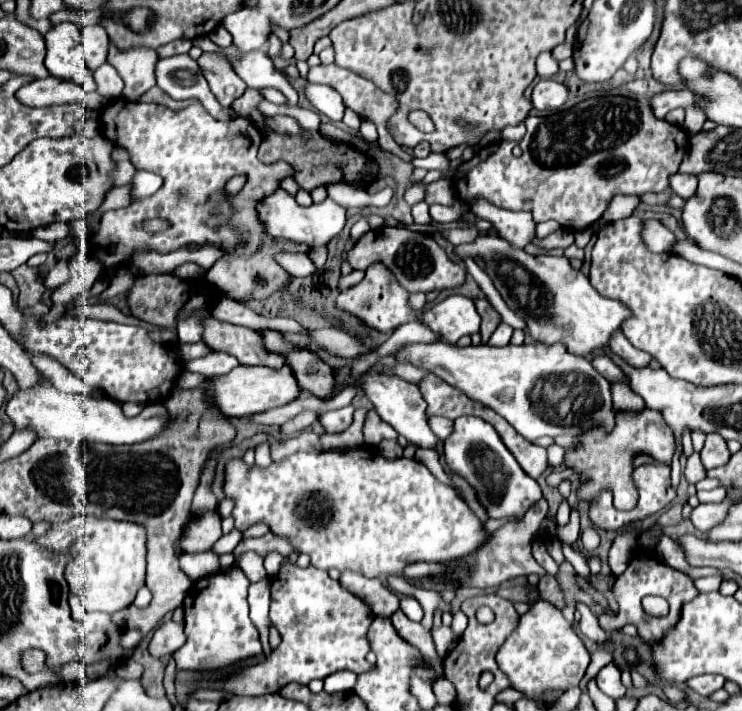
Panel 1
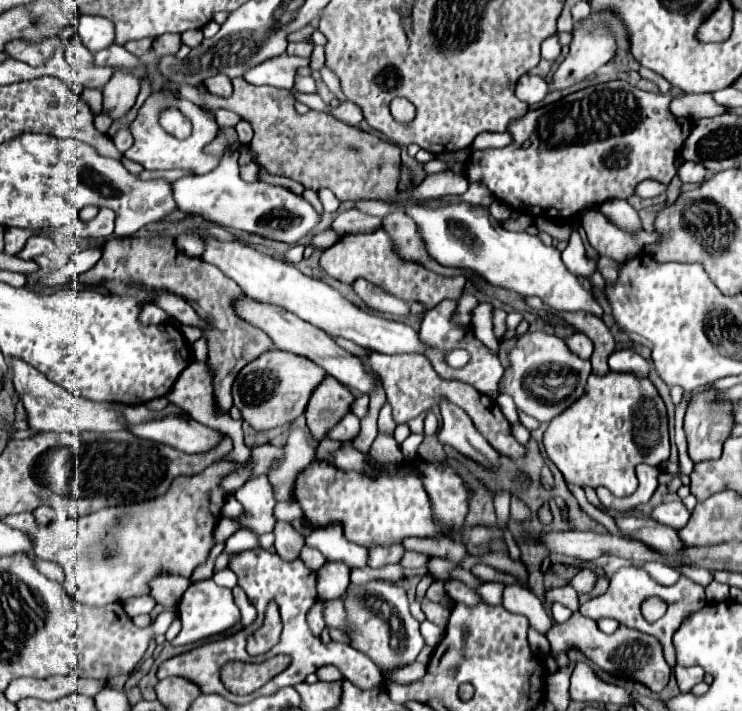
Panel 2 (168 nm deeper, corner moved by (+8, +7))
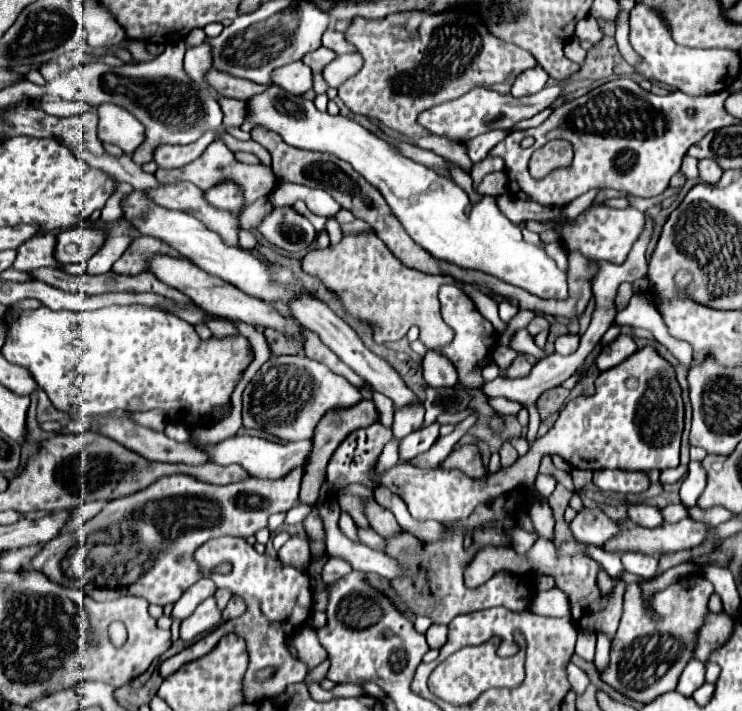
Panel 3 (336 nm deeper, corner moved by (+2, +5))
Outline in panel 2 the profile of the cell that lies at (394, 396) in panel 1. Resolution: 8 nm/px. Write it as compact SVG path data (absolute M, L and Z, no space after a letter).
M245 293L233 297L231 303L233 303L233 309L235 309L235 315L239 319L247 321L249 325L259 327L261 331L265 331L271 337L271 341L275 343L277 349L289 351L289 353L295 353L295 355L303 355L303 357L311 359L315 365L323 367L329 375L333 375L339 383L343 383L349 389L357 389L359 393L369 395L371 389L375 387L375 381L365 373L365 369L361 365L361 359L351 355L351 353L347 353L345 349L341 349L335 343L335 339L331 339L325 331L313 327L311 323L299 319L297 315L289 313L283 307L277 307L277 305L271 305L271 303L261 303L257 299L253 299L253 297L247 297Z

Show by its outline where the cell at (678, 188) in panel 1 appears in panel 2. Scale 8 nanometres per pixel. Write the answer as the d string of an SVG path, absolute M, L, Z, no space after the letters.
M685 161L679 169L679 179L683 183L703 183L707 179L707 169L701 163L693 163L693 161Z

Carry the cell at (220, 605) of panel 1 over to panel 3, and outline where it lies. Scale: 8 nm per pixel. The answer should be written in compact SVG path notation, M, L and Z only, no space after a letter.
M207 597L205 601L199 603L195 613L181 623L181 639L183 641L193 641L199 633L205 633L209 629L219 627L221 613L223 611L217 607L215 597Z

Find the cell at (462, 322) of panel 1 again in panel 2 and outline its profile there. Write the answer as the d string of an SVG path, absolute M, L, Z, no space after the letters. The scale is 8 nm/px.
M481 303L473 311L473 329L477 331L477 339L483 341L483 345L493 351L495 355L499 353L499 339L493 333L493 305Z

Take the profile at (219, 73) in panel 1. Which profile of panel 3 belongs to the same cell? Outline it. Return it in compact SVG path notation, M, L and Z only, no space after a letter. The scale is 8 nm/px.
M219 97L219 105L225 113L225 119L223 119L223 125L241 125L243 119L245 119L245 101L239 101L239 99L231 99L231 97Z

